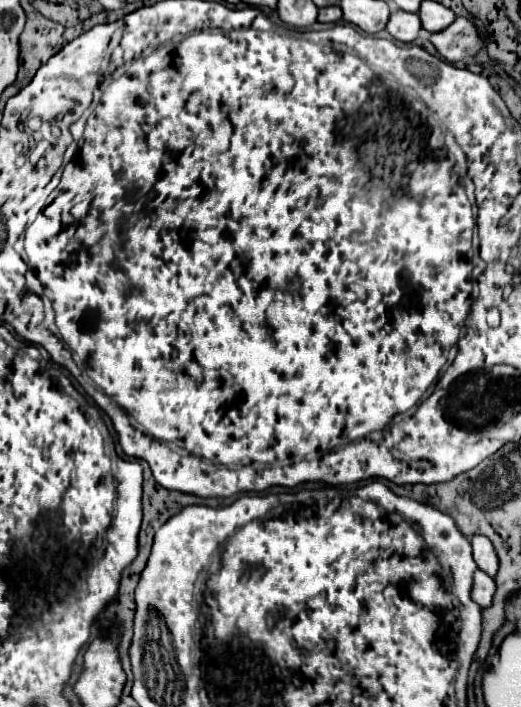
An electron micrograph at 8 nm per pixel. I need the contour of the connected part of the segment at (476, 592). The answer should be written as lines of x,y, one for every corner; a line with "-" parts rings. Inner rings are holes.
482,570
474,572
474,590
472,590
472,598
474,602
478,602
480,608
486,608
492,604
492,596
496,592
496,584
490,576
486,576

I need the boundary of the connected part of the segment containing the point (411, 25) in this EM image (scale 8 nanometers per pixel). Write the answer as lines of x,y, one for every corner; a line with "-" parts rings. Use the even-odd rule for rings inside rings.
396,10
390,14
390,20
388,20
388,26
386,30
400,42
412,42
416,40
418,32
420,32
420,18
418,14
412,14
412,12
402,12
402,10

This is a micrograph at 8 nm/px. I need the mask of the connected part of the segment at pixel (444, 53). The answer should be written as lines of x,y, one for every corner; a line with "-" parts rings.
456,18
448,28
432,34
430,42
446,62
466,60
474,56
484,44
468,18

